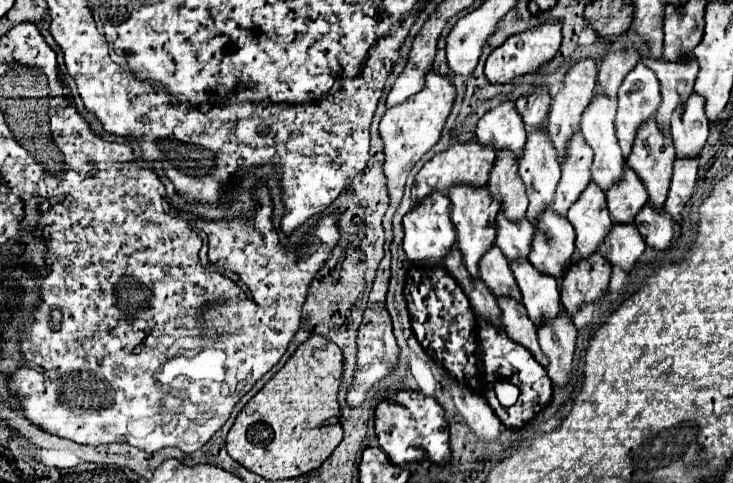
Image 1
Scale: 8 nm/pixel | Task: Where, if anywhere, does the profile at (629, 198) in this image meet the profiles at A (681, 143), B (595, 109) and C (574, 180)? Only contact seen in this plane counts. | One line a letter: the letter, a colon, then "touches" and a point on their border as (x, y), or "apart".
A: apart
B: touches (619, 182)
C: apart

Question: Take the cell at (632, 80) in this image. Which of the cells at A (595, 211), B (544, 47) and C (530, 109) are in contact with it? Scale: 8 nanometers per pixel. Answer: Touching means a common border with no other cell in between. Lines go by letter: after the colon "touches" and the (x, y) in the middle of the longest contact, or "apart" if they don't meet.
A: apart
B: apart
C: apart

